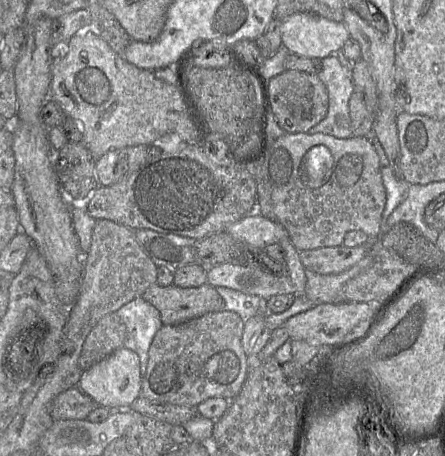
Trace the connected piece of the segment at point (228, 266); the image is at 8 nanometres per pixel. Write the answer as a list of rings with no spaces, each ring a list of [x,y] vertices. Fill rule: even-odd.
[[[221,263],[208,267],[207,283],[264,299],[277,294],[295,294],[295,287],[289,276],[274,276],[258,268],[236,263]]]

